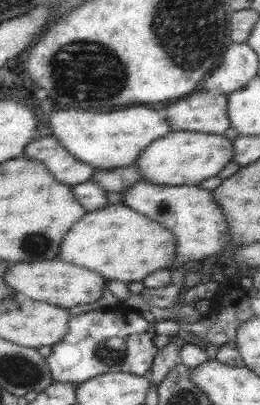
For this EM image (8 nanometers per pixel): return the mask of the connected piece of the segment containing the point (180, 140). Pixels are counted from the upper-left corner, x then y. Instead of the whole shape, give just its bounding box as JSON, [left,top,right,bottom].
[136,129,233,186]

